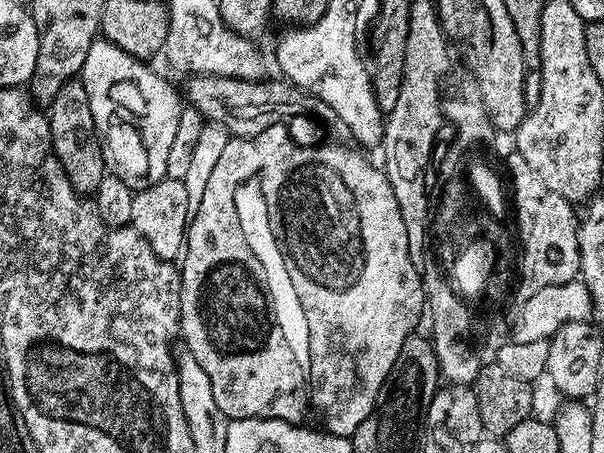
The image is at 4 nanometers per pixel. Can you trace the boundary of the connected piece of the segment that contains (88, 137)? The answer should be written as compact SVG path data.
M79 80L64 82L62 88L58 88L58 96L54 96L47 115L52 133L52 147L70 184L81 196L94 195L106 171L104 157L100 151L100 137L96 134L94 116L90 116L90 100L86 96L83 82Z

